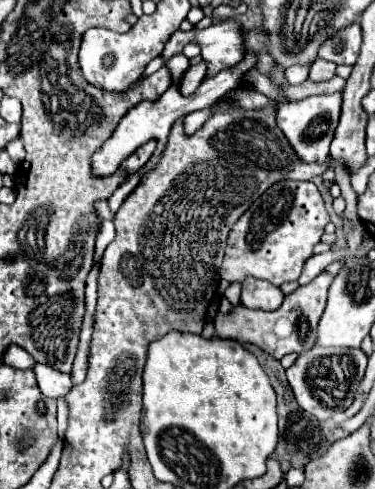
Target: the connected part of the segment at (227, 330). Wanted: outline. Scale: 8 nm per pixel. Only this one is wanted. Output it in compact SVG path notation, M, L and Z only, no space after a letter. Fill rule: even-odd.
M322 271L308 285L302 285L290 295L286 295L278 311L246 309L240 303L232 307L230 313L218 313L214 317L214 331L222 339L236 339L238 343L254 343L276 359L282 359L286 353L304 353L314 347L318 319L324 313L326 299L328 299L328 287L332 281L334 281L334 275Z

